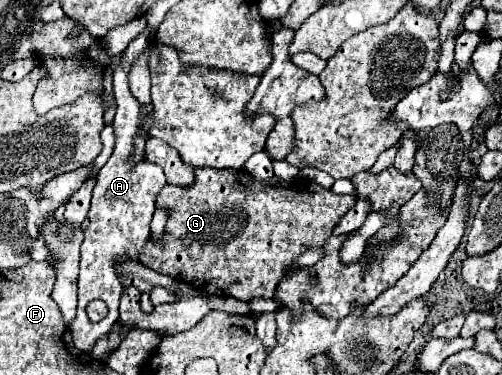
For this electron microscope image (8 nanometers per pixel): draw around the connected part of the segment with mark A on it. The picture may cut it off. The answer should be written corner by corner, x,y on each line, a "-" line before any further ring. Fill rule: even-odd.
146,25
146,29
136,35
122,53
124,67
114,71
114,99
116,99
116,117
114,117
114,131
116,131
116,147
108,163
100,169
96,177
96,185
92,191
92,205
88,211
90,225
84,229
84,243
80,247
80,277
78,277
78,311
74,321
70,323
70,333
74,339
76,349
90,351
98,337
106,335
118,319
118,301
122,295
122,285
114,273
114,265
118,259
131,258
138,260
148,237
150,237
150,219
156,211
154,201
156,193
166,185
164,171
160,165
148,165
148,161
140,161
140,165
132,165
130,155
134,149
136,131
142,129
148,135
148,125
152,117
148,115
144,121
140,119
140,103
132,97
128,89
128,71
134,59
146,49
150,39
154,37
156,29
-
94,299
102,299
108,305
108,315
100,323
92,323
86,315
86,305

